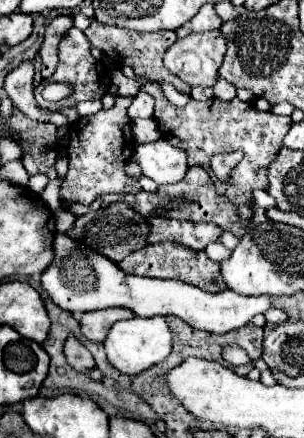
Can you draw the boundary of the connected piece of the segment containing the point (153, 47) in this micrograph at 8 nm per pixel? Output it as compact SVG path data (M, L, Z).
M92 19L90 27L84 31L88 41L92 43L94 49L98 49L100 53L108 55L116 65L130 65L134 69L134 73L142 79L148 79L148 81L154 81L154 83L160 83L160 81L166 81L166 83L172 83L180 93L190 93L190 87L178 79L174 73L170 73L164 65L162 65L162 57L164 57L164 51L176 41L176 35L174 31L156 31L156 33L138 33L138 31L130 31L130 29L120 29L120 27L114 27L114 25L102 25L98 23L96 19Z

